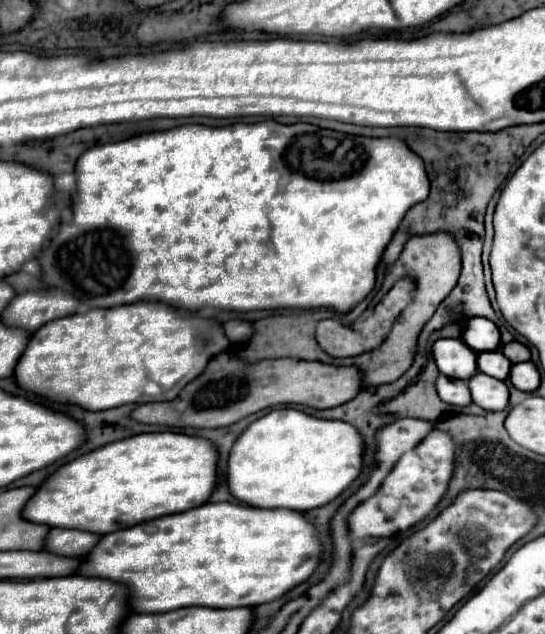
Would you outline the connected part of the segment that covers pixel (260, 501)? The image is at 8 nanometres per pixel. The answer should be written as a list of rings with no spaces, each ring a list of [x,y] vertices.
[[[281,408],[255,420],[233,444],[229,490],[249,506],[309,512],[335,500],[363,470],[363,436],[343,420],[315,418],[297,408]]]

